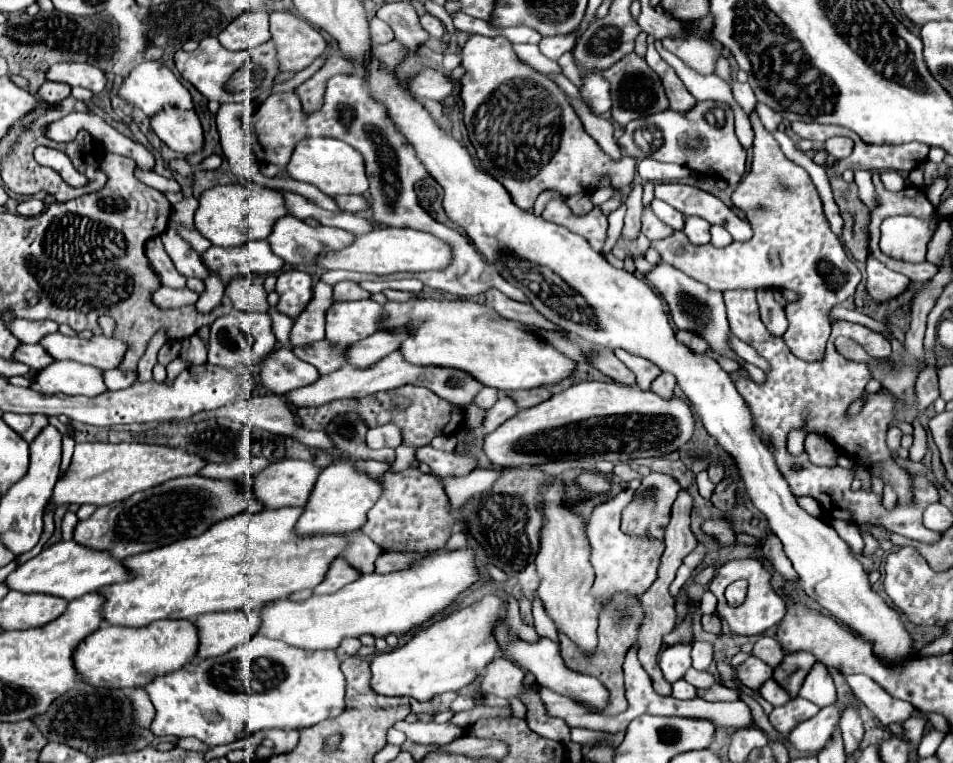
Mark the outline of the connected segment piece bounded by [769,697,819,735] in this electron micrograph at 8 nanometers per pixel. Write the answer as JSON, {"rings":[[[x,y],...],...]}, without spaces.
{"rings":[[[795,697],[789,703],[775,707],[769,715],[769,721],[773,723],[773,727],[777,727],[783,735],[787,735],[797,723],[811,719],[813,715],[819,713],[819,707],[803,697]]]}

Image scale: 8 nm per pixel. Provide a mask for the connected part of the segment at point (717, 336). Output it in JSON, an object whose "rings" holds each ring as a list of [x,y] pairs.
{"rings":[[[657,265],[647,275],[647,279],[667,301],[677,329],[697,331],[697,333],[701,333],[701,337],[709,343],[709,347],[715,353],[737,359],[737,355],[727,345],[727,339],[729,339],[731,331],[727,331],[727,315],[725,315],[725,303],[723,303],[723,293],[721,291],[711,291],[703,283],[697,283],[695,279],[689,279],[687,275],[683,275],[681,271],[677,271],[675,267],[669,267],[669,265]]]}

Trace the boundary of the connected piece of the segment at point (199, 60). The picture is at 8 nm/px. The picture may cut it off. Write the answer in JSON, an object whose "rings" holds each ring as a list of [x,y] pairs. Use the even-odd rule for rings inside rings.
{"rings":[[[205,37],[195,51],[187,53],[187,51],[180,49],[179,53],[175,53],[173,59],[175,59],[175,67],[183,75],[183,79],[187,79],[209,101],[219,101],[219,103],[237,101],[235,93],[229,93],[225,89],[225,85],[233,77],[235,71],[239,71],[243,65],[247,65],[249,51],[225,51],[225,47],[221,47],[215,37]]]}

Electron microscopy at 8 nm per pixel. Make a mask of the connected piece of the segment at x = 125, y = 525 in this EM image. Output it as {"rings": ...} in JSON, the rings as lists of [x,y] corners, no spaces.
{"rings":[[[199,475],[177,477],[149,491],[139,491],[131,499],[99,507],[93,517],[77,523],[73,541],[95,551],[107,551],[113,559],[125,559],[185,537],[201,535],[209,525],[247,509],[261,511],[263,507],[257,507],[257,499],[253,499],[249,491],[245,491],[243,497],[233,495],[233,491],[229,491],[229,481],[211,481]]]}

